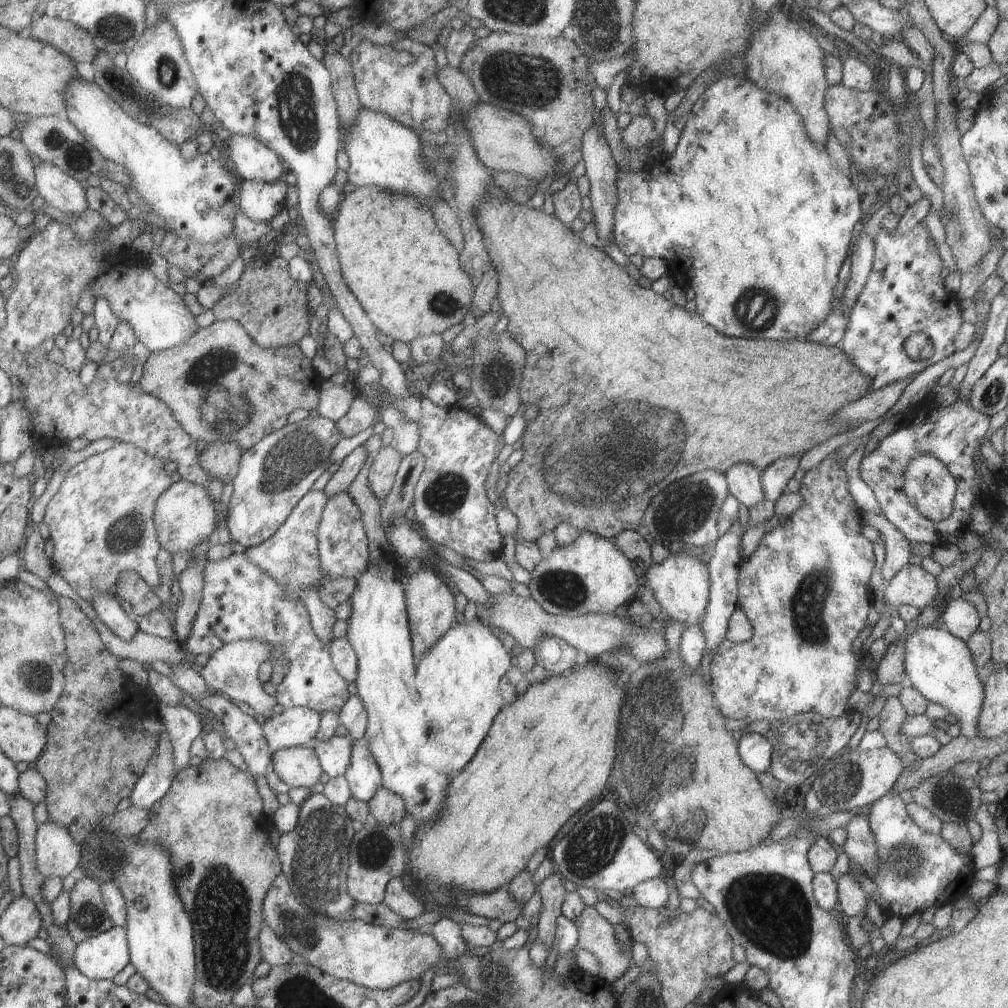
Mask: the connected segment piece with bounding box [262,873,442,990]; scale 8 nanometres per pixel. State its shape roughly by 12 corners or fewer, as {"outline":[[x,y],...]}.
{"outline":[[279,873],[262,922],[321,972],[375,990],[437,972],[430,934],[336,921]]}

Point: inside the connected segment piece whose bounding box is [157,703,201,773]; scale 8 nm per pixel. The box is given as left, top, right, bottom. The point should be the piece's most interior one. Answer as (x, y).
(182, 726)

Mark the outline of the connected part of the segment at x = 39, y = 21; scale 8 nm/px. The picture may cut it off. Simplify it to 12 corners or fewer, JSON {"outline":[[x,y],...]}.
{"outline":[[36,16],[29,37],[75,65],[99,52],[87,32],[57,16]]}

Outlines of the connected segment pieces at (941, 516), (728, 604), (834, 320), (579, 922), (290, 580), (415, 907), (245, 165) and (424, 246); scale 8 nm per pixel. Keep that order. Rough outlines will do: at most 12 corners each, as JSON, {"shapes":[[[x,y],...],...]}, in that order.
{"shapes":[[[930,454],[908,461],[903,492],[931,521],[953,510],[956,482]],[[735,519],[707,562],[708,603],[700,625],[711,653],[737,606],[743,528]],[[848,254],[838,270],[824,322],[801,340],[835,347],[848,323],[840,298],[849,278]],[[593,905],[575,921],[576,946],[598,960],[607,984],[626,972],[613,925]],[[307,491],[244,555],[293,600],[318,590],[316,534],[327,496]],[[402,877],[387,881],[382,902],[402,919],[425,912],[403,889]],[[232,134],[228,163],[241,181],[275,182],[285,165],[253,136]],[[355,187],[347,290],[408,344],[468,321],[475,283],[415,196]]]}

